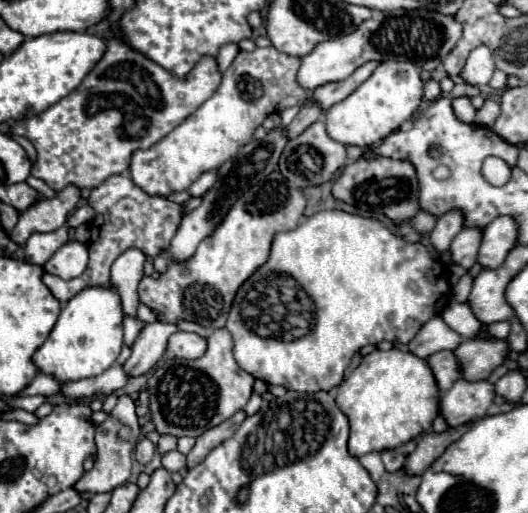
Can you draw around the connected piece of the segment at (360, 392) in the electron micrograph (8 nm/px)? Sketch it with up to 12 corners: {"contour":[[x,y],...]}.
{"contour":[[403,349],[365,355],[341,383],[349,453],[431,429],[439,387]]}

